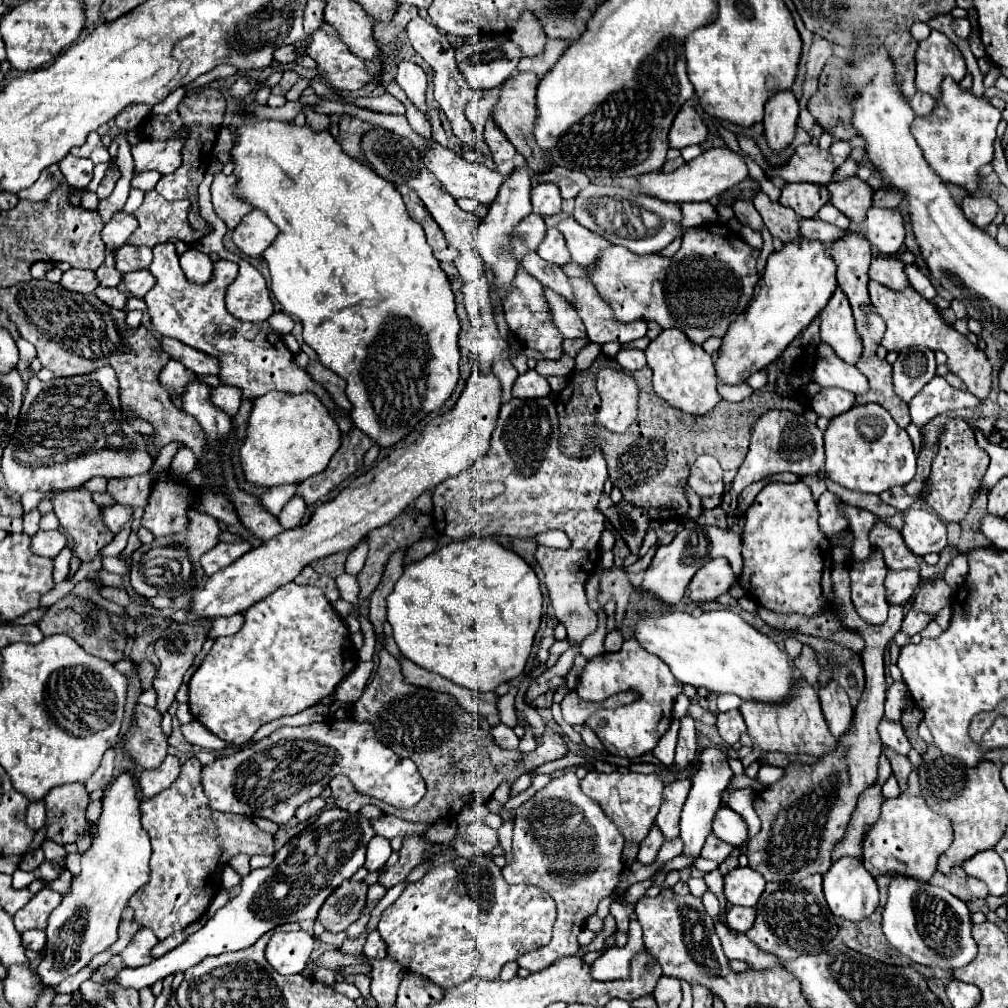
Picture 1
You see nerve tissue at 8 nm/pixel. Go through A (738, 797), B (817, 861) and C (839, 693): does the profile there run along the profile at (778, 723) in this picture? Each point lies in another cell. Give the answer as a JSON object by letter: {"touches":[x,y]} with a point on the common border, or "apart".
{"A":"apart","B":{"touches":[831,750]},"C":{"touches":[824,717]}}

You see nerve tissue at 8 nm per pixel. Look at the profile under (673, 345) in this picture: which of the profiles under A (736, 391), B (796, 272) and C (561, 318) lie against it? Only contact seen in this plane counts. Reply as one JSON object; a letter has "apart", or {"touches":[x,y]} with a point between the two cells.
{"A":{"touches":[717,390]},"B":{"touches":[714,368]},"C":"apart"}

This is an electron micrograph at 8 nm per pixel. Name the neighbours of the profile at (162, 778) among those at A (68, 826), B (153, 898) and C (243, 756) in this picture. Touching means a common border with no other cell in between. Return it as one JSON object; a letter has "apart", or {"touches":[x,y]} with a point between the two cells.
{"A":"apart","B":{"touches":[167,788]},"C":"apart"}

